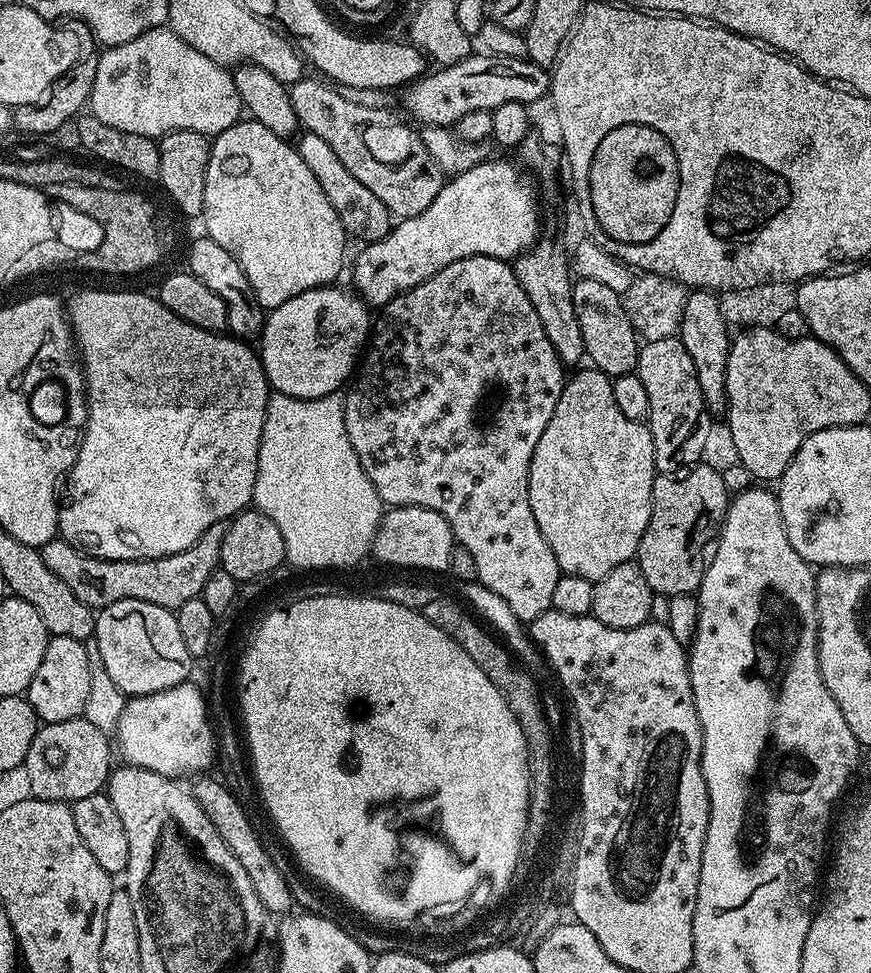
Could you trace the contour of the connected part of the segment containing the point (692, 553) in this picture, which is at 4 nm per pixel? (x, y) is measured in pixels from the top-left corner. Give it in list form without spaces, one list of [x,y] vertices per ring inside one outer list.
[[[697,463],[683,474],[657,475],[652,487],[650,522],[642,542],[638,542],[634,560],[653,593],[661,596],[695,593],[699,589],[706,567],[704,547],[715,541],[728,513],[730,493],[722,471],[704,463]]]

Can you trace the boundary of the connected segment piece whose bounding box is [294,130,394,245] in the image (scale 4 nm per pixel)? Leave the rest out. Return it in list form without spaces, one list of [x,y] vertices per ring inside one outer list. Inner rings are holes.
[[[301,131],[294,147],[302,162],[306,162],[307,168],[314,173],[314,178],[318,178],[318,186],[322,186],[322,194],[326,194],[330,206],[334,206],[334,214],[338,214],[338,222],[342,222],[345,233],[351,239],[353,236],[356,240],[364,240],[360,242],[365,245],[370,245],[375,240],[386,238],[386,234],[394,226],[393,215],[369,187],[362,186],[362,182],[350,174],[345,163],[338,158],[337,152],[321,135]]]

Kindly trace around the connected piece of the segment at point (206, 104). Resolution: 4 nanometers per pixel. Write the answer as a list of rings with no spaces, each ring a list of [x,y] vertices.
[[[171,27],[151,29],[122,45],[105,47],[102,52],[96,60],[90,112],[98,118],[98,122],[106,122],[106,126],[114,126],[114,130],[126,130],[126,134],[142,134],[153,138],[178,130],[194,130],[214,138],[242,119],[240,95],[238,86],[234,86],[232,72],[225,65],[215,64],[206,58],[206,54],[198,54],[198,50],[182,42],[182,38],[178,38]]]

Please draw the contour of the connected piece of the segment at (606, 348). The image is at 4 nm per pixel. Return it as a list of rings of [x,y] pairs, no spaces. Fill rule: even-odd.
[[[579,279],[573,283],[572,293],[574,314],[578,314],[578,326],[582,326],[582,342],[591,367],[613,378],[629,375],[635,369],[642,344],[627,317],[621,293],[598,282]]]

